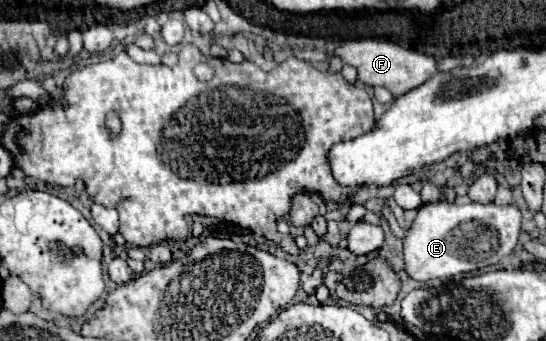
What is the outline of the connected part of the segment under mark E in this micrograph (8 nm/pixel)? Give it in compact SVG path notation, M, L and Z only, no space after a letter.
M454 202L424 204L404 236L404 268L414 280L456 278L460 274L474 272L500 262L504 256L508 256L514 250L518 242L518 234L520 234L520 210L516 206L496 206L496 204L478 204L478 202L470 202L464 206L458 206Z

